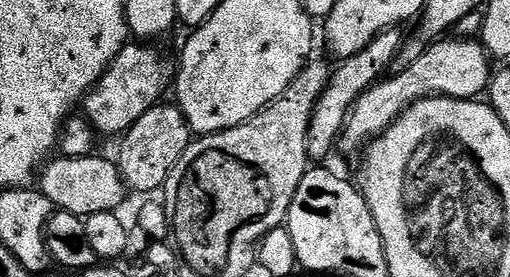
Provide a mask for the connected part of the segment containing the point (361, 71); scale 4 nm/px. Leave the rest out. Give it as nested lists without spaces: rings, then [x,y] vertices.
[[[396,28],[383,30],[381,34],[376,35],[376,39],[373,42],[366,44],[366,48],[362,52],[343,59],[342,64],[337,65],[333,69],[332,77],[328,80],[328,86],[322,92],[322,96],[318,100],[310,120],[308,156],[313,163],[323,163],[320,161],[323,158],[330,157],[332,149],[334,151],[337,149],[344,132],[344,126],[348,123],[348,113],[352,110],[352,105],[371,86],[375,86],[377,82],[381,81],[391,69],[392,61],[400,55],[400,48],[406,41],[405,35],[400,35],[400,32]]]

